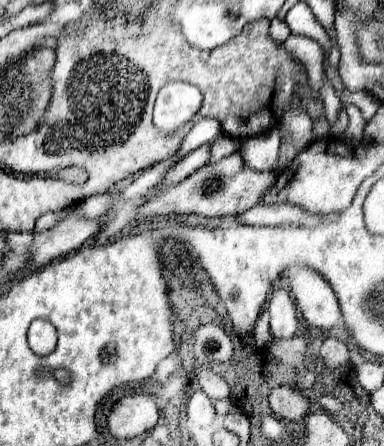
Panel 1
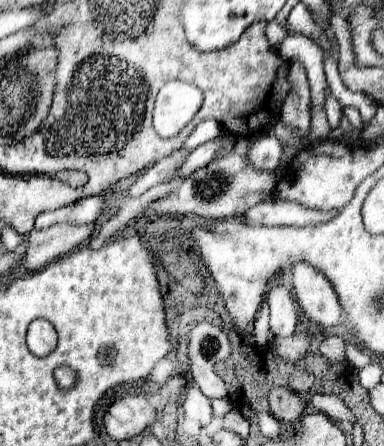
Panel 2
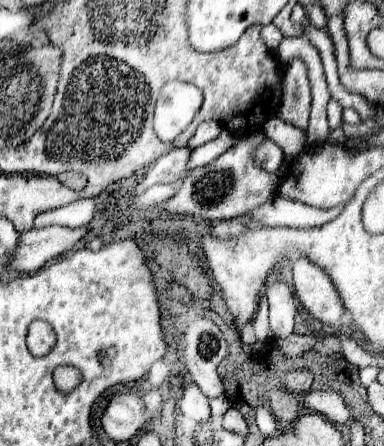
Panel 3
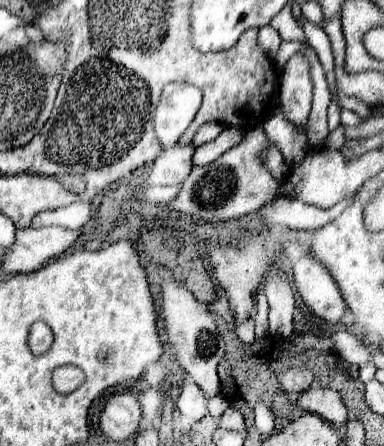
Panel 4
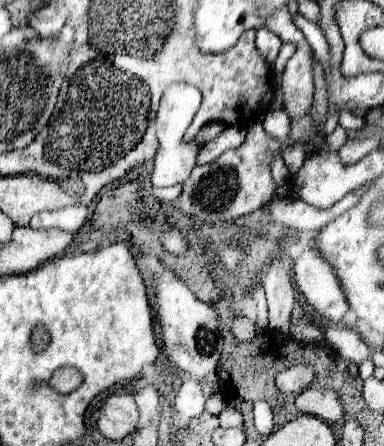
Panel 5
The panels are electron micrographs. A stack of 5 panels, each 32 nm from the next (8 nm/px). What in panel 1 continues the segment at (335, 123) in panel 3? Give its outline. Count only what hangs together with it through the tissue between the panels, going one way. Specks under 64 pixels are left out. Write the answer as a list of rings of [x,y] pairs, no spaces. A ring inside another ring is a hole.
[[[328,80],[324,82],[324,88],[322,88],[322,100],[324,100],[324,108],[326,108],[326,118],[330,124],[334,124],[338,120],[338,112],[342,108],[342,104]]]

